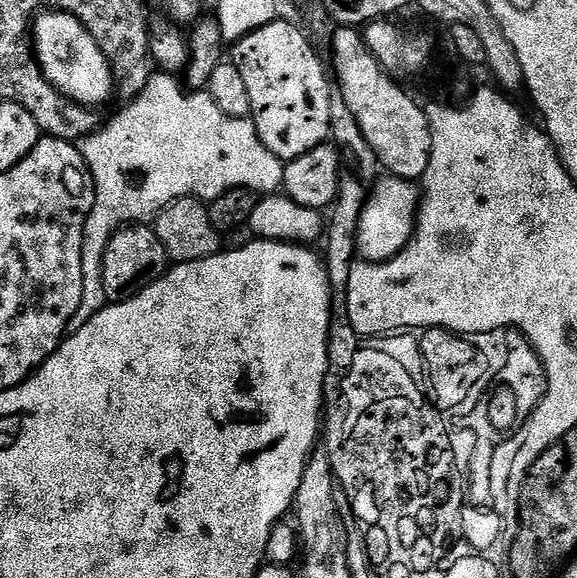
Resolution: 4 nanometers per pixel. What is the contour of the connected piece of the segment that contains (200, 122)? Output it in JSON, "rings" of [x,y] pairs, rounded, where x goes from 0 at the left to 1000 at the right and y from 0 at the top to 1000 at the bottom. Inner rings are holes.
{"rings":[[[291,123],[265,125],[250,156],[227,170],[203,202],[191,204],[182,216],[179,211],[166,228],[154,230],[137,246],[135,256],[159,304],[159,322],[166,325],[166,343],[146,394],[142,524],[128,552],[121,552],[120,578],[149,566],[149,559],[156,559],[156,552],[189,526],[177,490],[177,462],[184,427],[206,396],[231,386],[262,384],[289,355],[317,341],[338,341],[366,351],[373,341],[400,327],[426,325],[445,337],[471,337],[492,318],[494,280],[459,254],[435,206],[392,199],[357,157],[322,157],[321,149],[298,133],[303,131]]]}

